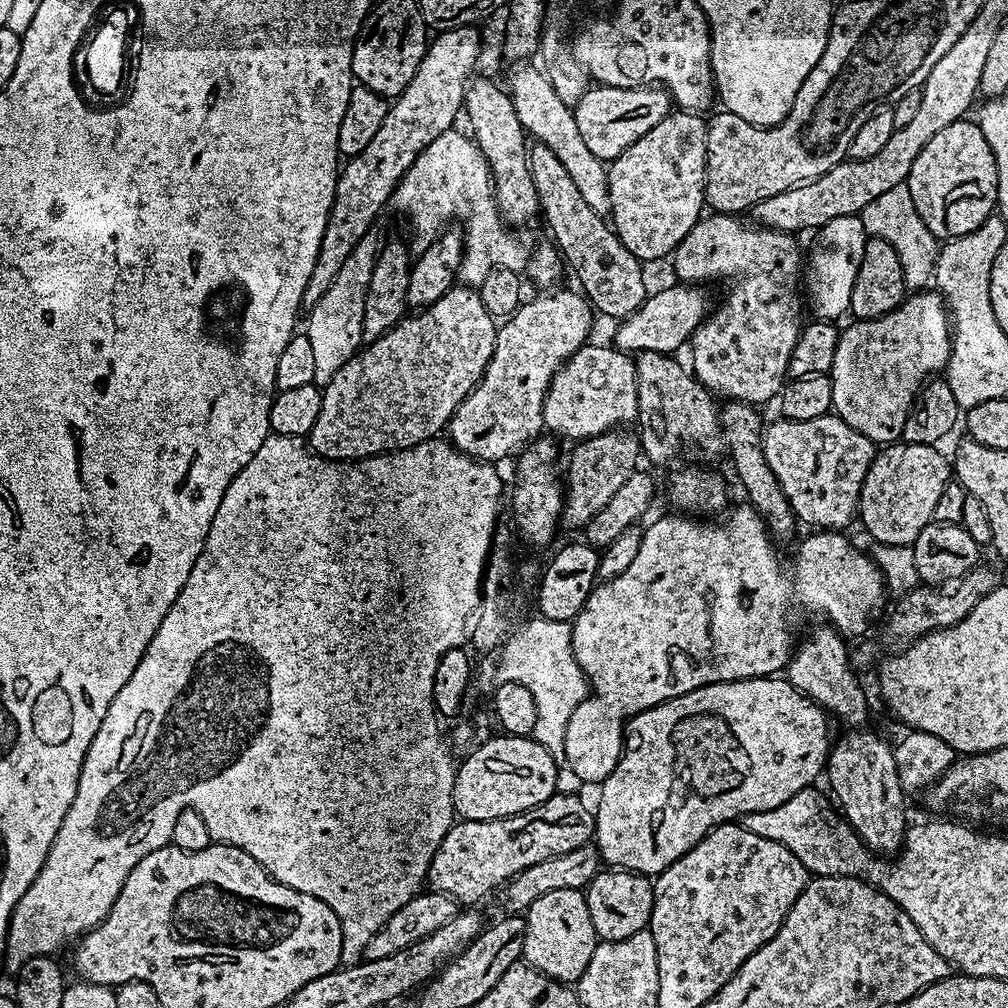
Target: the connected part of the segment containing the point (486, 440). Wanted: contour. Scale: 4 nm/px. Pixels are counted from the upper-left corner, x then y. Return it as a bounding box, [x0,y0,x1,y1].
[447,292,594,462]

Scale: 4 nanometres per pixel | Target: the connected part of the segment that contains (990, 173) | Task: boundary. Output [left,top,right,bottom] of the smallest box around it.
[906,118,998,242]

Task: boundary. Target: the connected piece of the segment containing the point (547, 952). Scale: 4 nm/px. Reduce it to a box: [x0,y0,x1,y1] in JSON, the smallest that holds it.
[523,888,598,982]

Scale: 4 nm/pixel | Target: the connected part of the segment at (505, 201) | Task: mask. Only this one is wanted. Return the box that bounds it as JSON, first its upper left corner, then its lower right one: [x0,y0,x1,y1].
[463,79,538,226]

